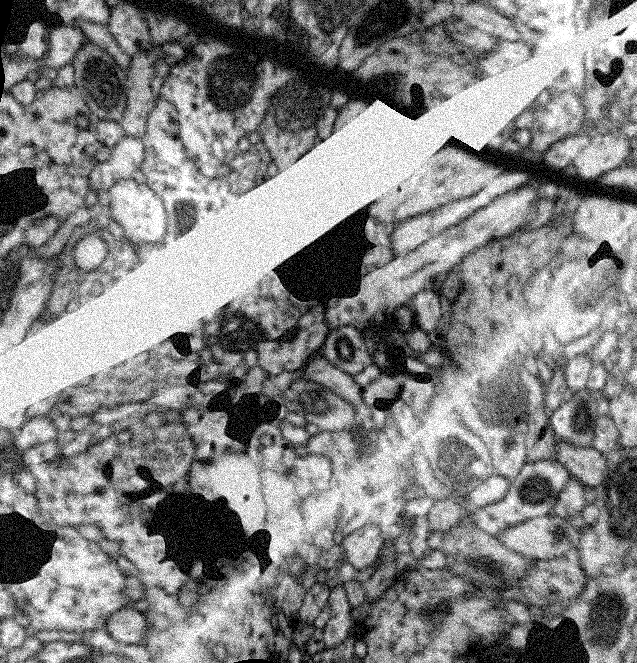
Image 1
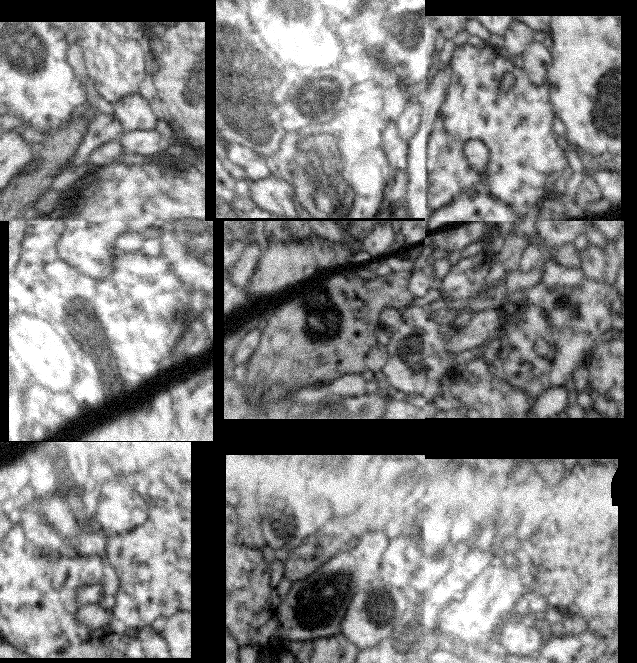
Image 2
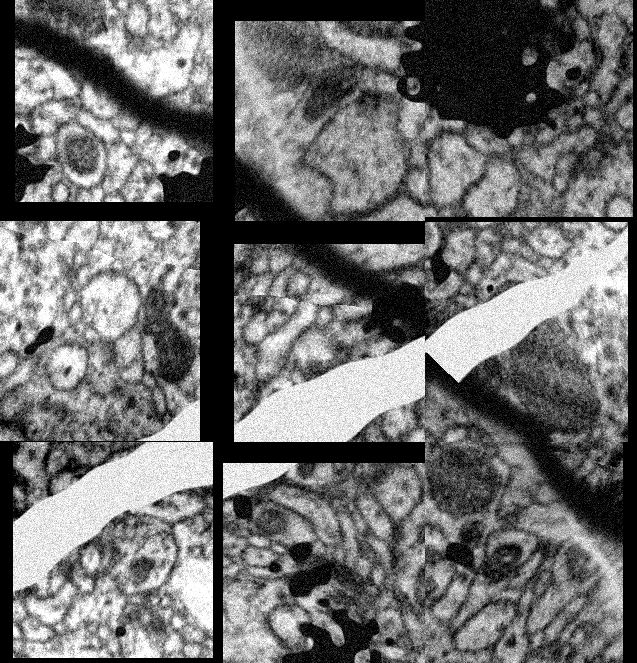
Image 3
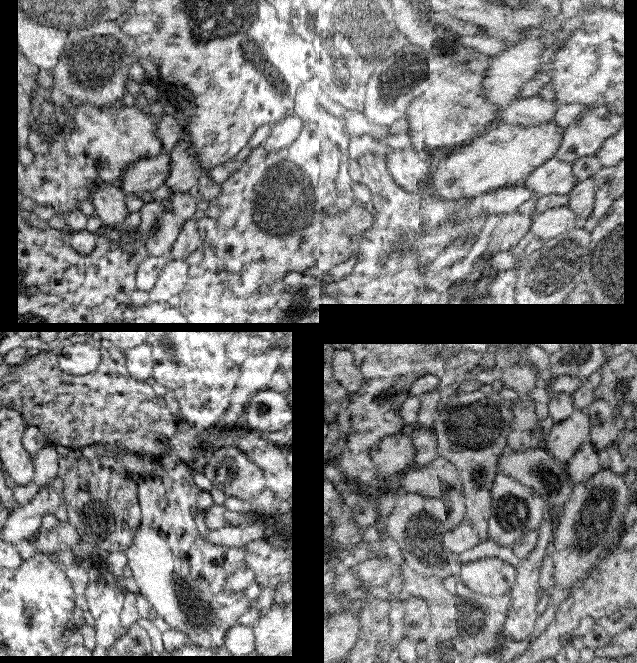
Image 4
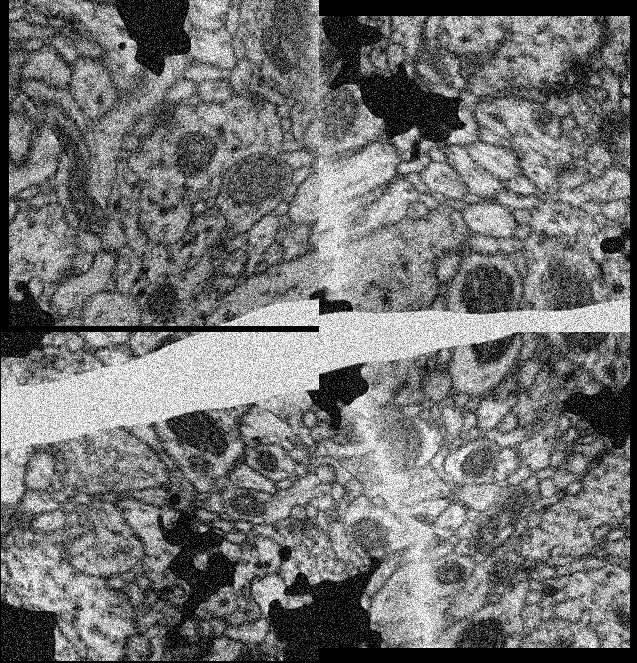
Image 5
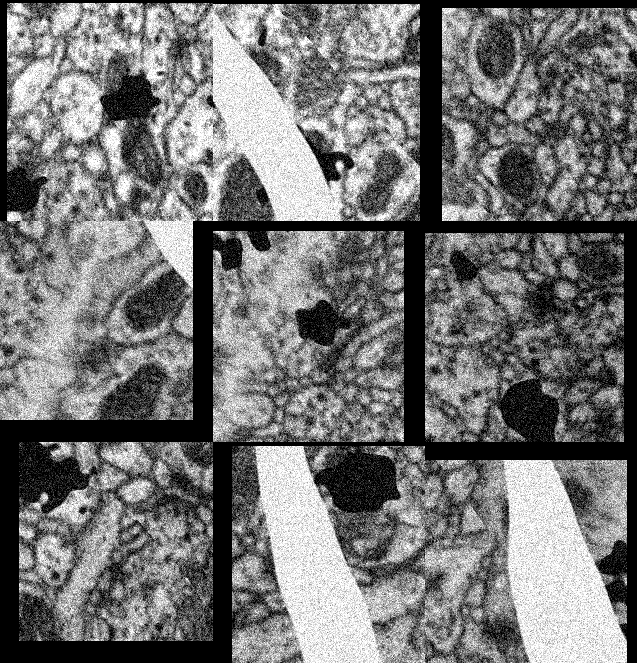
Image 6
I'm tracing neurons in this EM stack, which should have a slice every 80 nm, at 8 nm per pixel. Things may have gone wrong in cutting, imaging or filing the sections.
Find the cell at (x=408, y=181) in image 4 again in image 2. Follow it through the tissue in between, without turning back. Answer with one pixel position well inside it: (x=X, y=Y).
(x=277, y=197)

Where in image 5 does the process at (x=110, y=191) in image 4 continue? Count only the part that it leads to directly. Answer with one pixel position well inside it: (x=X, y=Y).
(x=15, y=135)

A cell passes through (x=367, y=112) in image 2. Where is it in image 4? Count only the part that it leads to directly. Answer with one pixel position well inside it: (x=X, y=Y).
(x=436, y=80)

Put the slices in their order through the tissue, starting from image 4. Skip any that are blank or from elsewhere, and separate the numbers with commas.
4, 3, 1, 5, 6, 2

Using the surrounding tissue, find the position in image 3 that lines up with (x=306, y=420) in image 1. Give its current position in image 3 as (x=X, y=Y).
(x=262, y=539)

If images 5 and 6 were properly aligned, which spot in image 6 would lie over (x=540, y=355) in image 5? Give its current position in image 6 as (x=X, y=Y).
(x=544, y=65)

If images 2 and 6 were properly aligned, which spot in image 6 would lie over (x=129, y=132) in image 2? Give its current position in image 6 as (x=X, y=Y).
(x=129, y=479)

